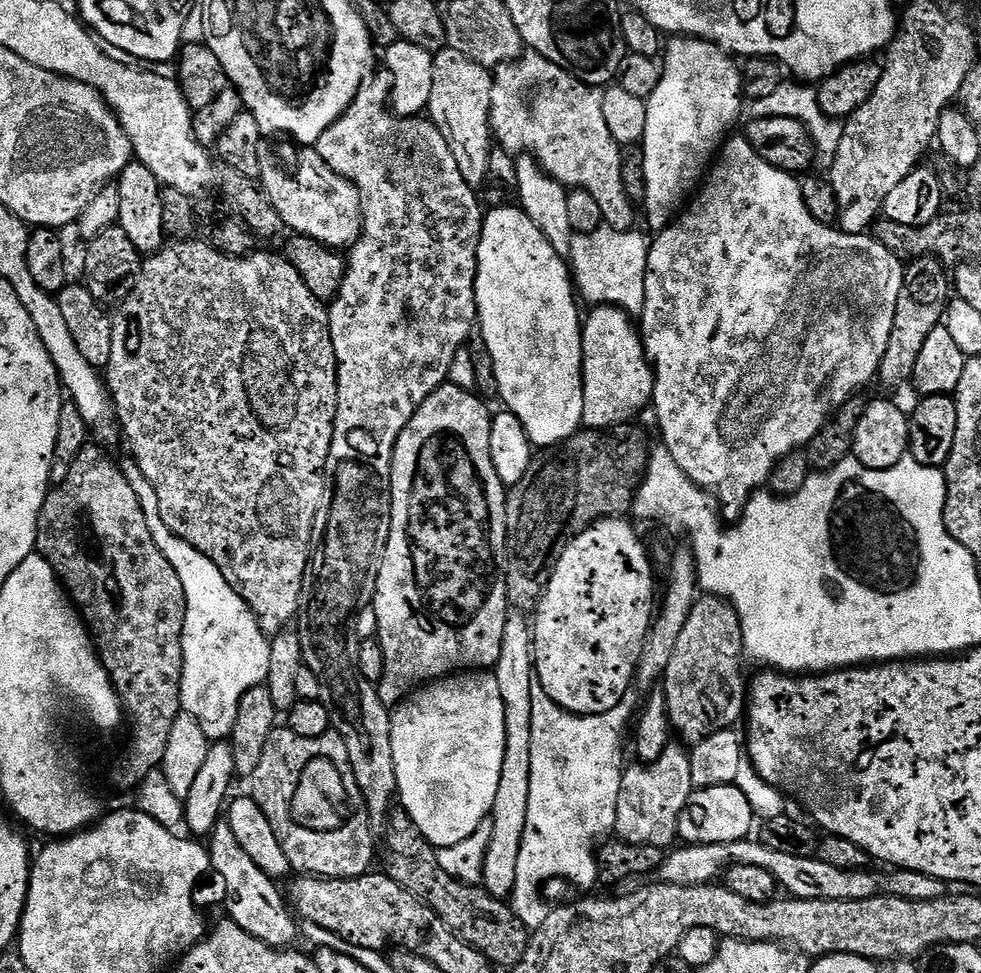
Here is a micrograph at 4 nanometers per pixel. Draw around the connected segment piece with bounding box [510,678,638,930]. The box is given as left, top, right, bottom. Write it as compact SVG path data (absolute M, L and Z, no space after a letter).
M533 679L530 682L530 699L532 706L532 714L530 714L530 806L526 810L526 830L522 834L522 850L518 854L518 874L516 875L516 886L512 891L510 903L512 909L518 914L518 918L529 930L535 930L538 926L542 926L542 922L546 922L550 911L549 901L544 895L544 886L549 880L565 880L573 889L576 888L592 888L598 884L600 880L600 866L598 863L598 843L596 839L599 836L608 838L615 833L616 815L618 814L618 790L620 783L624 777L624 769L626 761L624 761L624 731L628 728L628 723L633 720L638 712L638 704L636 708L635 695L629 694L623 696L618 702L618 706L614 706L614 710L603 712L600 716L578 716L574 712L568 712L562 706L558 706L550 698L550 694L546 694L546 690L542 686L542 682Z

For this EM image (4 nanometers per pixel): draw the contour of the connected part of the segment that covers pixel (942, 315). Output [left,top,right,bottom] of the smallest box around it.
[879,256,950,388]

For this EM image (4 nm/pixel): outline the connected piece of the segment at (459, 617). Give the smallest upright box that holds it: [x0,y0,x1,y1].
[371,384,510,710]

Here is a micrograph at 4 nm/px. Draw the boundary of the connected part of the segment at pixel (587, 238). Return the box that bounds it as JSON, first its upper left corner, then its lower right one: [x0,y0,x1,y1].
[570,226,649,314]

